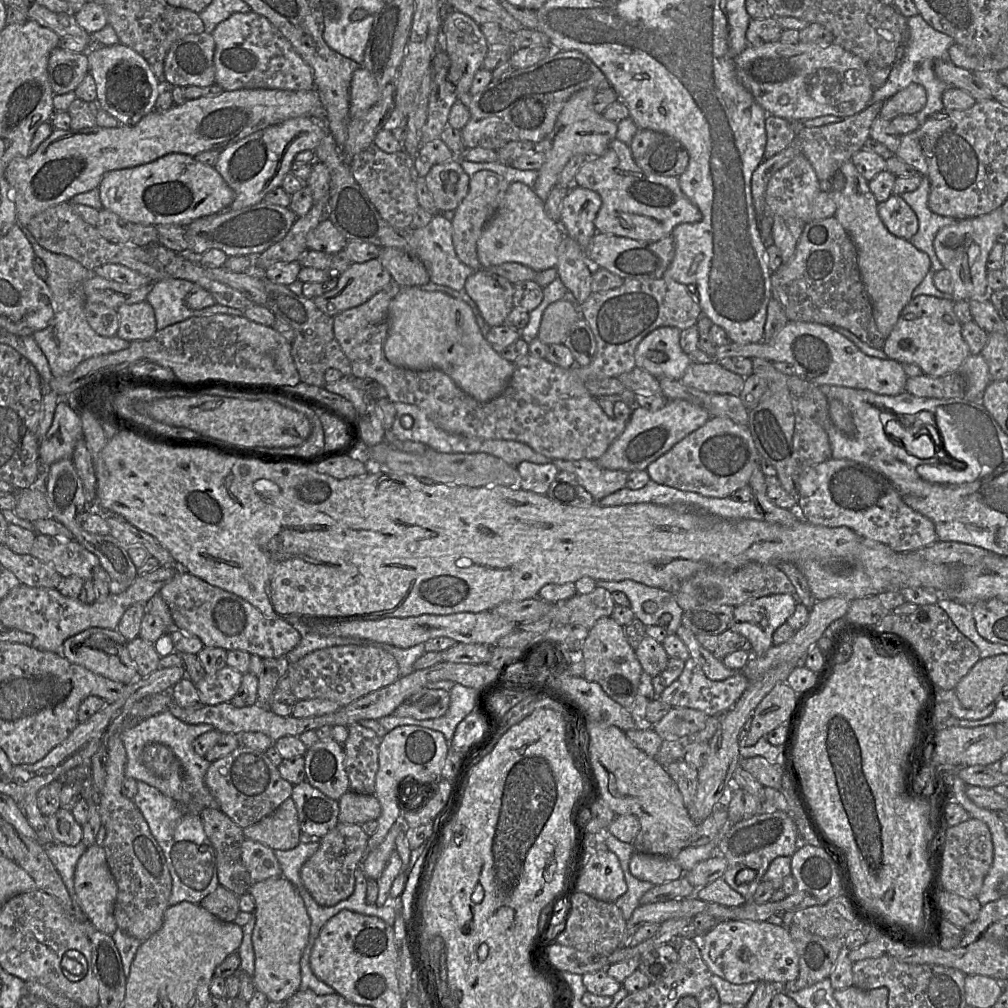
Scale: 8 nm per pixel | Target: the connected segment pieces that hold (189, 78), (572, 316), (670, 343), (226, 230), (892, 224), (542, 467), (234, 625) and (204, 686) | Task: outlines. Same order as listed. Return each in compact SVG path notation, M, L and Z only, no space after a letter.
M211 33L190 34L175 42L164 61L164 87L215 84L214 53Z
M565 300L551 303L543 312L537 338L549 346L562 344L578 317L578 305Z
M659 327L646 335L635 350L635 365L656 378L681 380L694 361L680 346L680 329Z
M263 201L240 210L225 210L201 217L184 228L189 251L202 254L211 249L219 249L228 257L234 257L262 253L285 237L296 218L296 214L289 207Z
M892 194L886 201L878 203L878 214L885 227L893 235L910 240L918 231L918 218L913 209L899 195Z
M528 461L521 462L517 470L520 475L520 488L537 494L546 494L560 471L551 463L536 464Z
M180 570L159 594L166 602L174 628L198 637L204 647L243 650L262 659L285 657L300 642L303 630L281 618L269 618L243 598Z
M229 666L207 674L195 685L204 705L217 705L230 702L238 691L243 674Z

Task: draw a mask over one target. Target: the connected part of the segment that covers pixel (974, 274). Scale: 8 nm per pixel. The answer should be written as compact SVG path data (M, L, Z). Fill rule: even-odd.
M1001 208L981 216L956 220L953 224L941 228L933 246L936 256L952 278L953 301L984 299L988 296L987 259L998 237L1006 230Z

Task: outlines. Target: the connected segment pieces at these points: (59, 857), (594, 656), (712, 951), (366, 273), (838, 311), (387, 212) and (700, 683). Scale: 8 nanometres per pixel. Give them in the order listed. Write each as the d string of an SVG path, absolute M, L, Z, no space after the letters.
M56 841L44 845L44 850L63 880L71 900L76 900L74 889L76 865L86 849L86 845L81 841L76 846L68 846Z
M611 616L600 618L589 629L581 654L585 666L583 677L600 684L609 697L631 710L635 704L641 674L644 670L636 656L635 649L627 641L624 626Z
M767 921L718 922L698 938L703 961L713 975L732 983L788 983L799 976L799 956L789 931Z
M374 258L363 263L351 263L338 277L334 289L311 298L328 316L336 316L368 301L392 281L388 270Z
M835 216L806 222L795 254L772 273L771 295L781 305L789 322L813 322L842 327L873 348L883 347L884 337L876 326L872 304L861 280L856 247Z
M372 142L352 158L351 172L384 220L396 228L409 227L419 207L416 196L416 182L419 175L411 155L404 150L386 153Z
M690 657L685 661L681 675L659 695L658 699L673 708L692 708L700 710L708 716L723 715L740 699L749 683L750 681L742 672L725 680L711 680L705 675L700 664Z

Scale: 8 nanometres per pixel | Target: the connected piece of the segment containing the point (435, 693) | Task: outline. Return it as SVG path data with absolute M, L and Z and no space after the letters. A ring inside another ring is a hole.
M423 688L407 697L393 712L398 717L426 720L442 717L448 710L450 693L443 689Z

